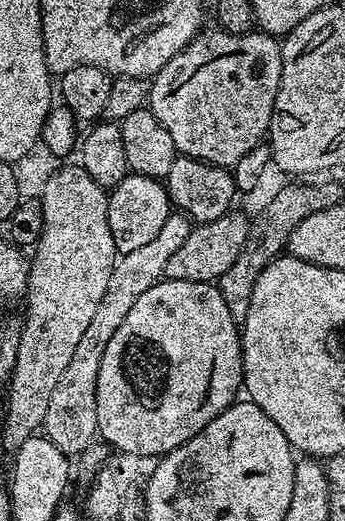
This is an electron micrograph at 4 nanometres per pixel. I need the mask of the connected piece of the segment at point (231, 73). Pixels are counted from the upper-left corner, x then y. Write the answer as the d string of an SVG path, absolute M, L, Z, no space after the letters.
M261 31L240 35L222 32L214 47L212 61L198 69L198 75L190 81L188 97L196 97L202 105L148 105L148 108L172 135L181 156L232 167L248 151L263 144L269 134L280 87L282 50L275 38Z

